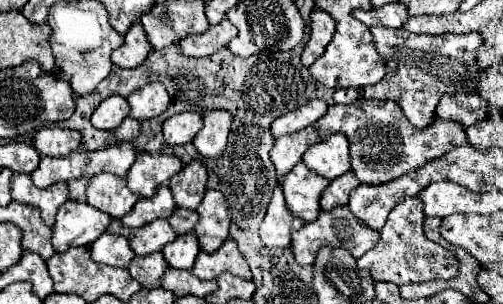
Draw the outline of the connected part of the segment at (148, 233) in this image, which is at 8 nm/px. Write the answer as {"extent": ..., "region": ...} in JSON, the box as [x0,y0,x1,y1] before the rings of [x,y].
{"extent":[108,219,176,257],"region":[[[112,219],[110,225],[108,225],[108,231],[124,235],[130,241],[130,247],[134,249],[134,253],[140,255],[140,257],[162,251],[166,243],[172,243],[176,239],[176,233],[172,231],[170,223],[164,221],[164,219],[152,221],[152,223],[138,227],[138,229],[124,227],[124,225],[120,225],[120,221]]]}

